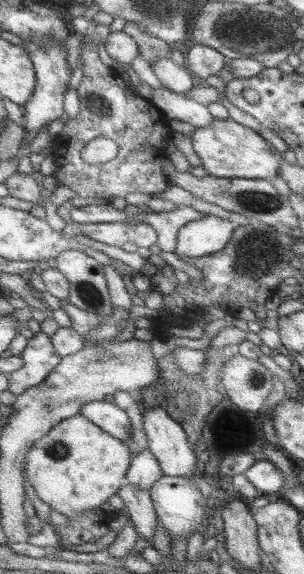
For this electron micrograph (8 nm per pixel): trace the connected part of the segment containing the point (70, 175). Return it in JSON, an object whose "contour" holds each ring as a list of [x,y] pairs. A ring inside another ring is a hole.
{"contour":[[[84,35],[83,41],[86,41],[86,44],[79,51],[83,72],[83,79],[76,89],[80,99],[80,113],[71,121],[66,122],[62,133],[55,138],[56,148],[52,156],[58,168],[53,175],[59,184],[68,186],[77,197],[87,200],[104,199],[108,203],[109,197],[126,197],[128,193],[136,193],[136,191],[143,194],[162,192],[169,187],[170,182],[168,176],[164,174],[162,165],[165,159],[168,159],[166,148],[168,142],[172,140],[173,132],[169,125],[170,121],[148,100],[137,95],[126,77],[101,62],[98,57],[98,48],[92,42],[92,38],[97,37]],[[96,137],[114,141],[118,145],[119,151],[117,157],[107,163],[88,166],[81,159],[81,150]],[[142,142],[147,142],[146,149],[135,151],[135,146],[141,145]]]}

